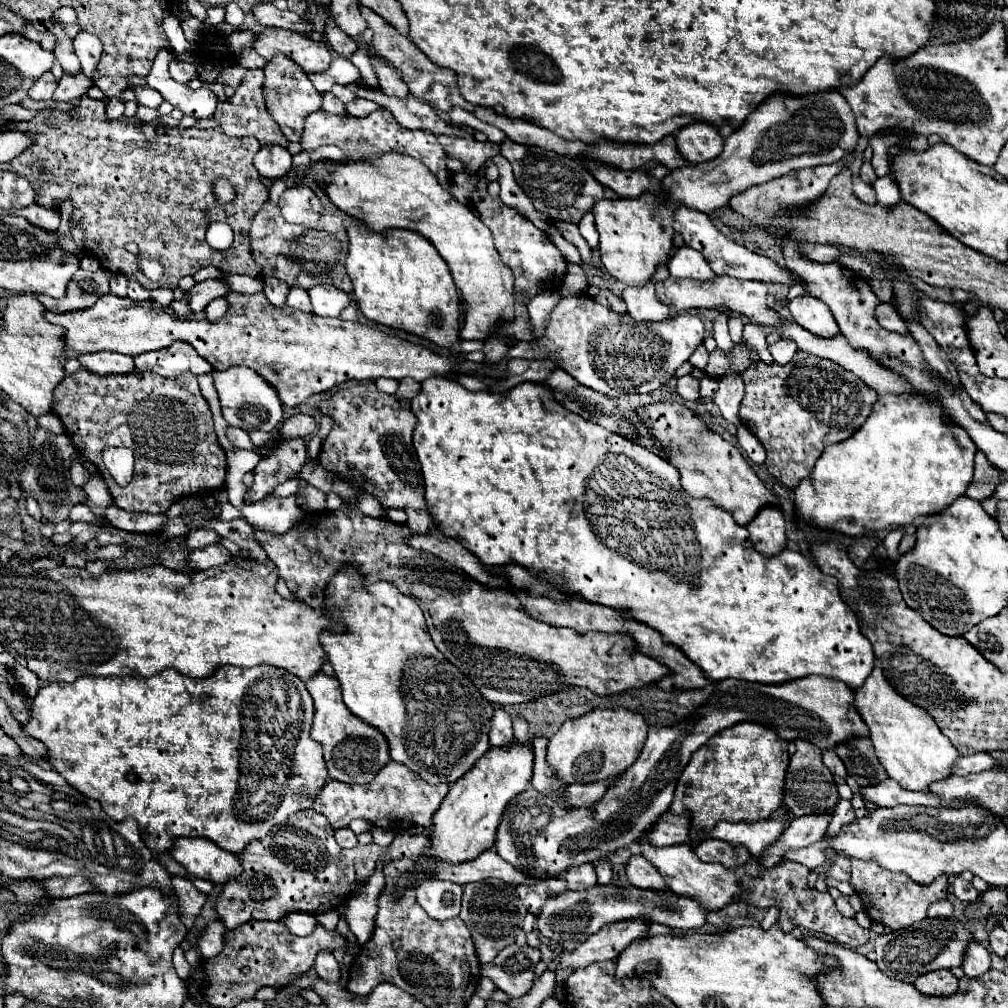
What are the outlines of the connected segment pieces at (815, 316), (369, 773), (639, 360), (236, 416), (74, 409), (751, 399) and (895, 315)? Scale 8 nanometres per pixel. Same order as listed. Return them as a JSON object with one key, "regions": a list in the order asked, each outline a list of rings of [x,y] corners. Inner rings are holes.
{"regions":[[[[809,294],[789,300],[789,310],[797,324],[801,324],[805,330],[811,330],[813,334],[817,334],[821,338],[831,338],[831,336],[839,334],[839,326],[835,322],[833,314],[829,314],[827,306],[821,300],[813,298]]],[[[317,672],[307,680],[307,690],[313,696],[315,702],[315,718],[311,728],[311,738],[323,744],[323,754],[327,762],[329,776],[333,780],[341,780],[347,784],[367,784],[375,778],[375,774],[385,766],[389,756],[389,742],[385,740],[383,732],[369,726],[361,718],[357,718],[353,712],[347,710],[347,706],[341,700],[341,688],[335,676],[327,676],[323,672]]],[[[583,294],[561,298],[539,346],[547,356],[559,360],[561,368],[579,384],[613,398],[637,392],[647,394],[667,384],[675,370],[689,360],[703,338],[705,326],[699,316],[679,314],[663,322],[637,322],[629,318],[629,314],[621,316],[605,310],[605,306]]],[[[235,366],[229,370],[213,370],[213,382],[219,394],[219,402],[223,408],[223,418],[227,420],[229,426],[237,426],[245,432],[255,432],[255,430],[273,430],[273,408],[283,408],[277,390],[257,372],[245,368],[245,366]]],[[[79,368],[73,376],[63,378],[53,390],[53,412],[61,418],[75,450],[97,466],[99,474],[109,486],[113,502],[133,514],[155,514],[165,512],[181,496],[213,494],[225,486],[225,452],[219,446],[213,430],[213,416],[207,400],[199,390],[197,376],[187,372],[179,378],[163,378],[149,372],[131,372],[131,374],[109,374],[99,378],[97,374]],[[105,446],[123,446],[131,448],[135,454],[135,474],[127,486],[119,486],[107,472],[101,452]]],[[[801,350],[795,352],[793,360],[787,364],[777,364],[777,362],[765,364],[763,360],[753,362],[741,374],[741,378],[745,382],[745,396],[741,400],[739,418],[743,426],[747,426],[765,446],[767,450],[765,466],[769,474],[775,476],[787,488],[799,486],[799,482],[811,474],[817,458],[821,456],[827,444],[835,444],[835,442],[841,442],[853,436],[863,426],[863,422],[869,418],[873,404],[877,402],[877,392],[873,392],[855,374],[843,370],[831,360],[821,360]]],[[[891,302],[887,304],[881,304],[877,306],[877,312],[875,312],[879,324],[887,330],[893,330],[893,332],[899,332],[899,334],[907,334],[907,324],[905,320],[899,316],[899,312],[895,310],[895,306]]]]}

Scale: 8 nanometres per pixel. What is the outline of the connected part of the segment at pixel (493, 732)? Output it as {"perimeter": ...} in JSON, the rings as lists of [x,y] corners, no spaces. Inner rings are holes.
{"perimeter":[[[503,708],[495,710],[495,714],[491,718],[489,742],[491,742],[491,746],[505,746],[505,744],[511,744],[513,742],[511,714],[507,714]]]}

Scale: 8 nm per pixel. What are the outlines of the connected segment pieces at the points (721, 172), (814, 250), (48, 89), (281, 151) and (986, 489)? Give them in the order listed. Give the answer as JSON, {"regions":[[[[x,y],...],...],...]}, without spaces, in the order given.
{"regions":[[[[837,90],[807,96],[775,92],[761,102],[725,140],[721,156],[709,162],[671,170],[665,178],[661,178],[661,194],[643,192],[637,198],[597,200],[591,212],[599,230],[601,262],[611,276],[627,286],[643,284],[653,276],[657,264],[669,260],[673,244],[673,216],[677,206],[689,206],[711,214],[713,210],[727,206],[731,196],[755,184],[765,184],[791,170],[841,160],[855,148],[857,138],[859,132],[853,110]]],[[[807,244],[805,254],[809,254],[809,258],[813,258],[815,262],[833,262],[841,256],[841,250],[833,244]]],[[[43,74],[43,76],[29,88],[29,98],[33,98],[33,100],[51,100],[55,88],[57,88],[57,80],[53,78],[53,74]]],[[[261,146],[253,162],[263,178],[277,178],[277,174],[285,174],[293,166],[293,156],[283,146]]],[[[977,450],[975,452],[975,478],[973,478],[973,482],[965,494],[969,498],[981,502],[981,500],[993,496],[999,482],[1001,482],[1001,470],[997,470],[997,466],[993,466],[985,458],[985,452]]]]}

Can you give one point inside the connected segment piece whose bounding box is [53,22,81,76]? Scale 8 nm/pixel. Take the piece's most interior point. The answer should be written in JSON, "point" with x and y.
{"point":[64,51]}

